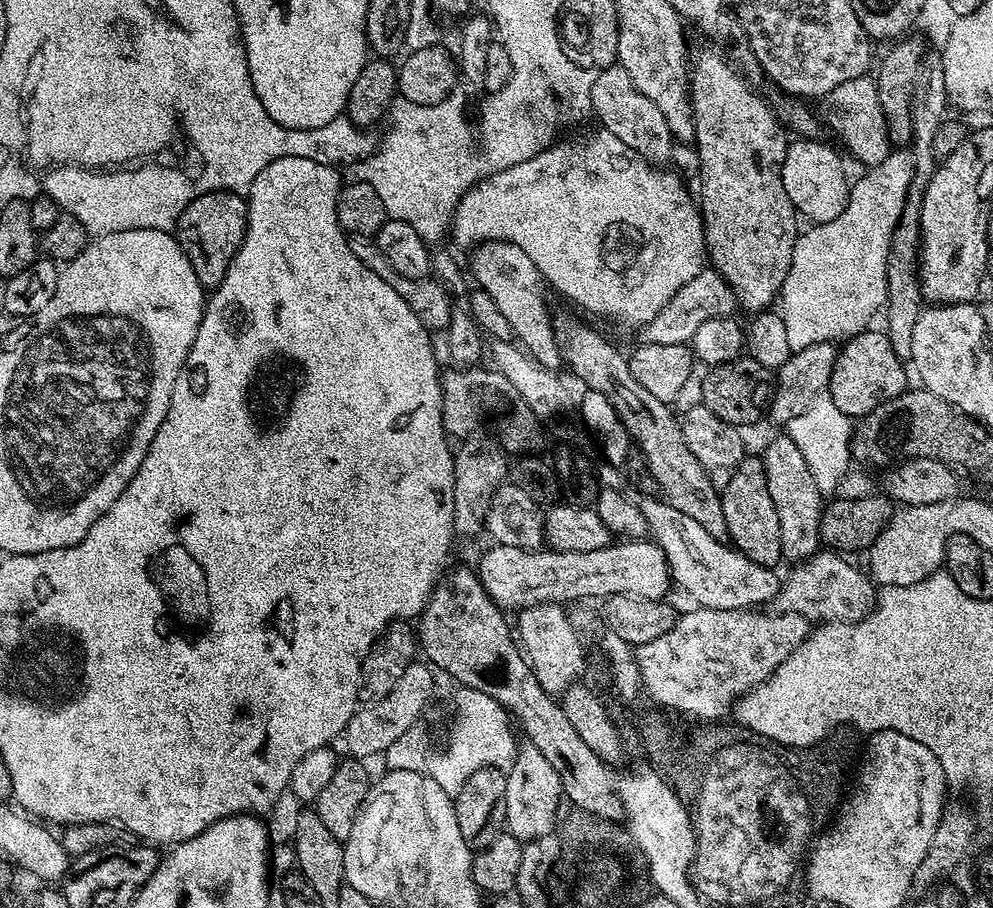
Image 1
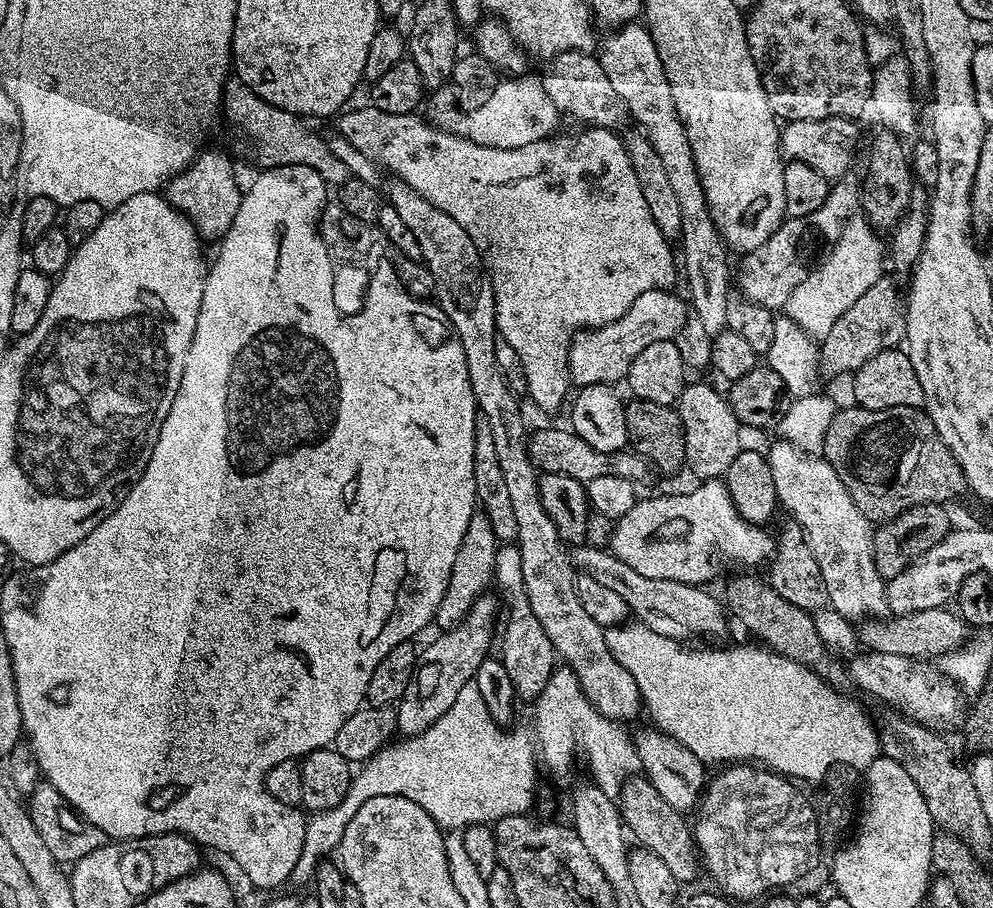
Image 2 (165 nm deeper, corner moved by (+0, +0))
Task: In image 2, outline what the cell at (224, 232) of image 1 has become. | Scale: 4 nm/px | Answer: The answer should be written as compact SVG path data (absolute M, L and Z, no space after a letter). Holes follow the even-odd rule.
M201 151L192 165L171 177L166 185L166 198L205 241L222 238L226 230L230 230L230 222L234 222L234 214L238 214L241 195L242 184L236 181L236 168L224 152Z

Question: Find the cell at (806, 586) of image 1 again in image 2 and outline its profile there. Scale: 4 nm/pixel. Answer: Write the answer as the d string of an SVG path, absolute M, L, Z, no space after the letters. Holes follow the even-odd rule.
M947 607L931 608L921 612L911 612L905 616L893 615L891 618L880 618L875 622L864 622L859 625L859 639L871 651L911 656L913 658L938 658L947 652L953 652L965 643L966 625L955 611L948 612Z

